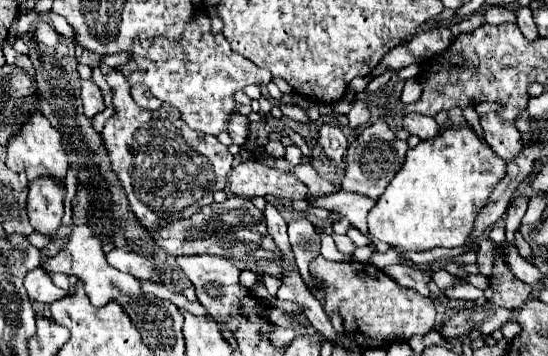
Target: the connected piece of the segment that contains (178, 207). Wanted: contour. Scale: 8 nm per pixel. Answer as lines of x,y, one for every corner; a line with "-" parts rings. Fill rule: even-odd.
120,72
106,76
112,88
114,114
106,120
102,142
108,150
112,170
118,174
128,202
148,230
158,230
172,216
190,216
214,202
214,192
224,190
234,156
214,136
190,130
180,120
174,106
162,104
158,110
140,108
130,96
130,84

